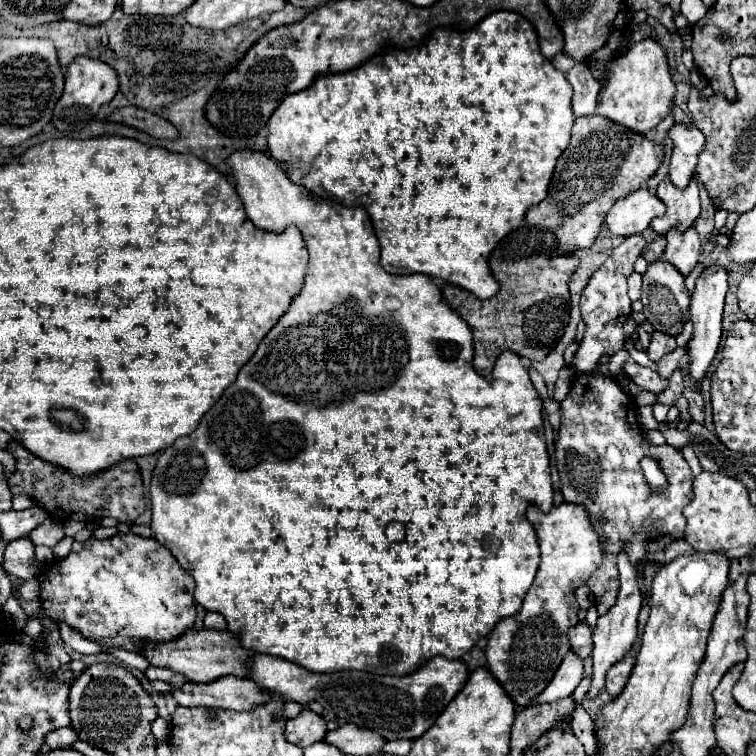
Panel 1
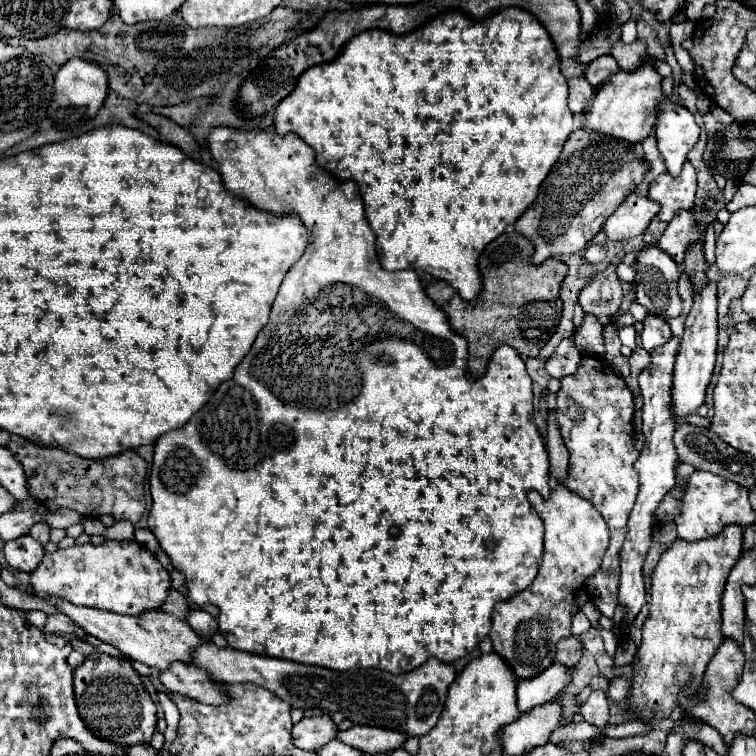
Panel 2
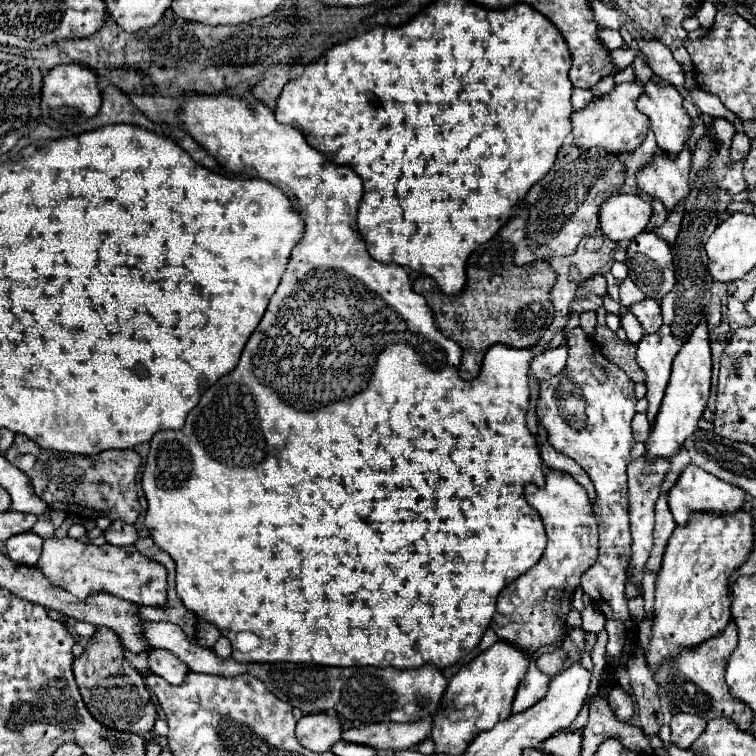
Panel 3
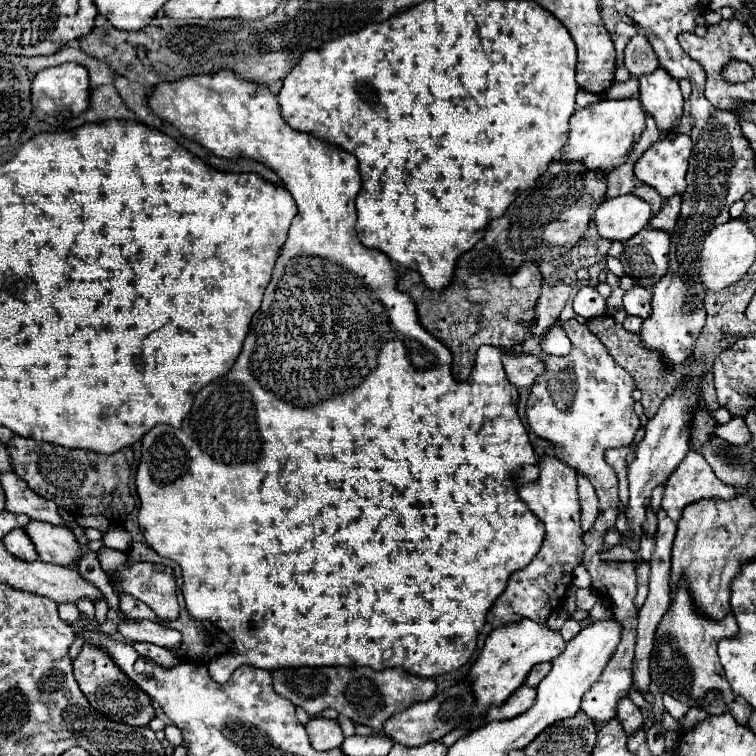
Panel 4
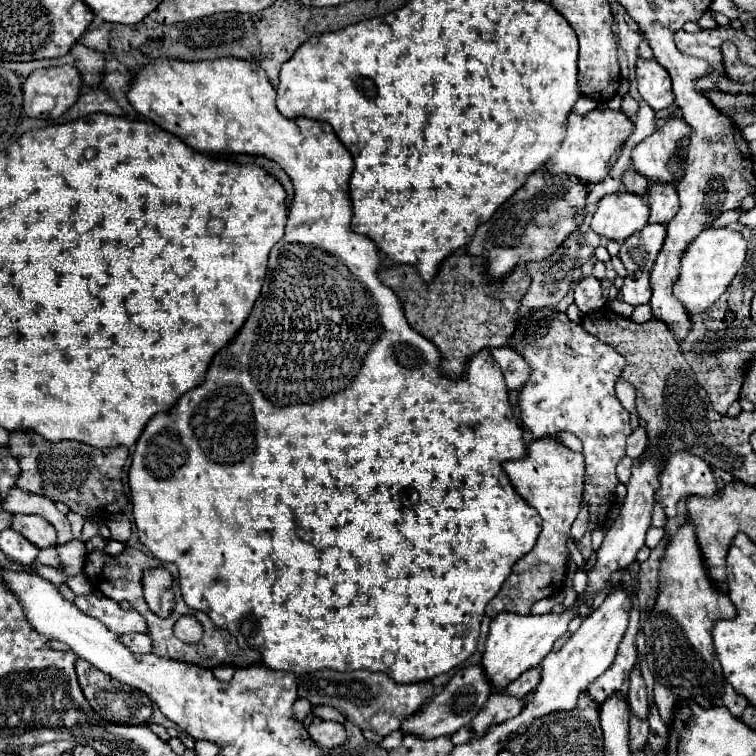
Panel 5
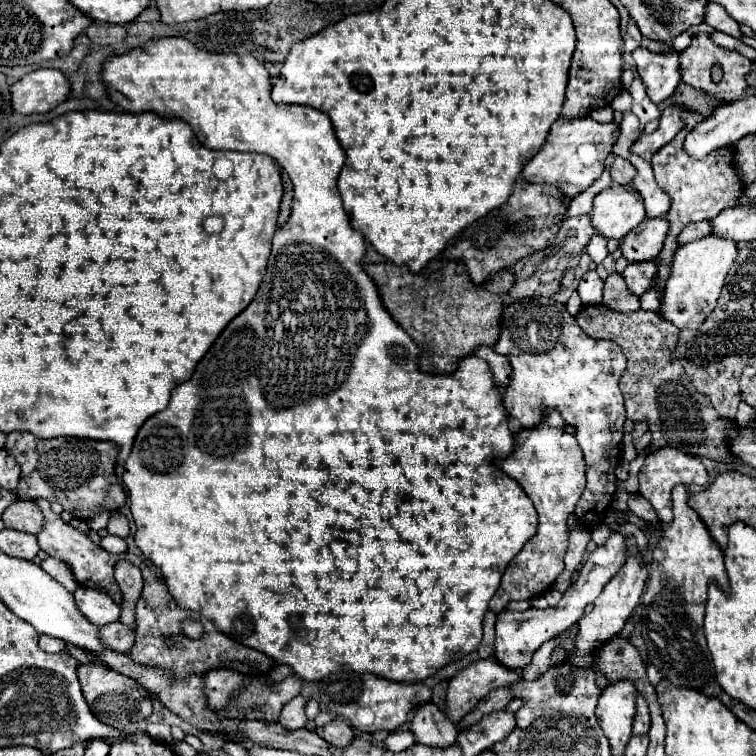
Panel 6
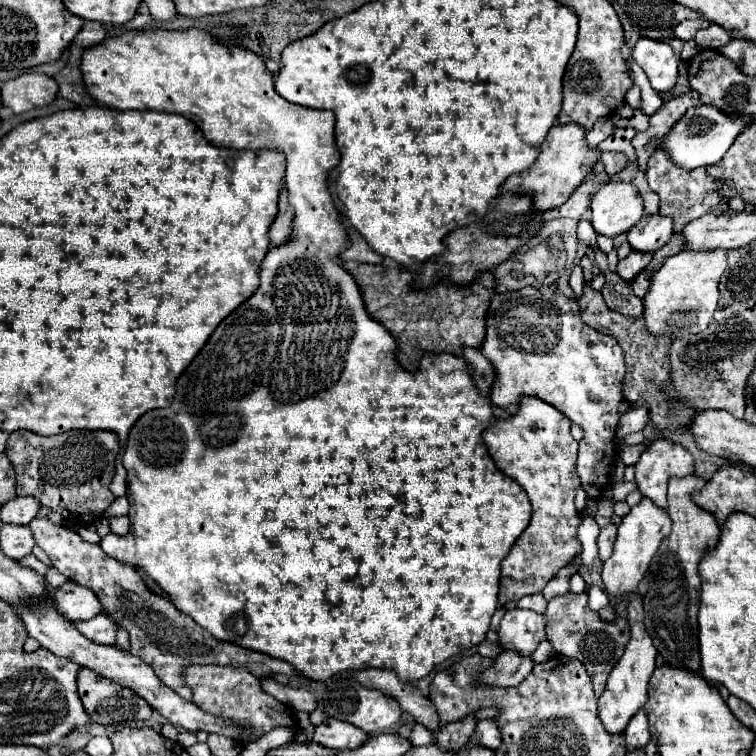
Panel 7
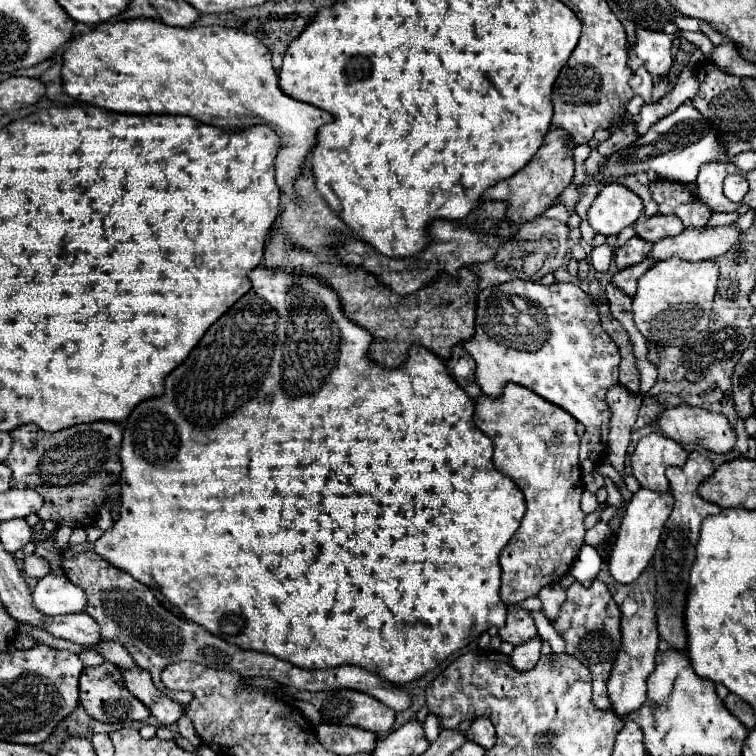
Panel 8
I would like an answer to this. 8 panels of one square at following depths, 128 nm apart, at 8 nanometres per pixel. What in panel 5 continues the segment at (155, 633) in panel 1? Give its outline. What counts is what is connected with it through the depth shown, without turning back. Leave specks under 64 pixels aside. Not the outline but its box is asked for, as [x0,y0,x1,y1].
[12,514,174,616]

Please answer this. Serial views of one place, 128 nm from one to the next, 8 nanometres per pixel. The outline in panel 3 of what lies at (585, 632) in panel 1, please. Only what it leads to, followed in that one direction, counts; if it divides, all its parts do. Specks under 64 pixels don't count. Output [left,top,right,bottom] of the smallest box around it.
[534,650,564,676]

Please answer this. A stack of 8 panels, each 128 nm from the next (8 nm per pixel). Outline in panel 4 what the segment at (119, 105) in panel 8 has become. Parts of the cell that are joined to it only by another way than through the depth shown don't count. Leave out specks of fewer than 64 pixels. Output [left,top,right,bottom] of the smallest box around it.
[136,70,544,682]

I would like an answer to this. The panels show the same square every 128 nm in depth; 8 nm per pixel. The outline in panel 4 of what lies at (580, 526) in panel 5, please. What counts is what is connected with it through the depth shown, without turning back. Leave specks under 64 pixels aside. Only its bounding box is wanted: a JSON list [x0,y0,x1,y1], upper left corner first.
[578,476,598,532]

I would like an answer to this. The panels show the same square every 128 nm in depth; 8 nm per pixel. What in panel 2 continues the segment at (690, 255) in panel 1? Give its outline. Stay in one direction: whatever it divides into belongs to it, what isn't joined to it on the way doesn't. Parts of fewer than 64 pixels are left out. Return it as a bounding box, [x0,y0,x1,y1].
[658,210,698,264]

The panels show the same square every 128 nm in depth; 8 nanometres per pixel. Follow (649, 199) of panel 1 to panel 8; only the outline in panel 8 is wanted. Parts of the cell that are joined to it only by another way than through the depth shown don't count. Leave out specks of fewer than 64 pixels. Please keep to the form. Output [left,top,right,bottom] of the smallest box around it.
[588,184,644,236]

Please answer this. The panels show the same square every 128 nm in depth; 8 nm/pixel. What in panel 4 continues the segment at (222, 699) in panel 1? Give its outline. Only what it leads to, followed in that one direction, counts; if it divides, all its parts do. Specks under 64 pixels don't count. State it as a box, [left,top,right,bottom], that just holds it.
[132,642,178,666]

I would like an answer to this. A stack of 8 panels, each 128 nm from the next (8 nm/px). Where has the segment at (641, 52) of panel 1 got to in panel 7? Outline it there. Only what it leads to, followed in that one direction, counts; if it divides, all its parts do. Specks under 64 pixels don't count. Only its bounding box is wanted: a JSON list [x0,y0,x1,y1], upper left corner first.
[500,124,598,212]

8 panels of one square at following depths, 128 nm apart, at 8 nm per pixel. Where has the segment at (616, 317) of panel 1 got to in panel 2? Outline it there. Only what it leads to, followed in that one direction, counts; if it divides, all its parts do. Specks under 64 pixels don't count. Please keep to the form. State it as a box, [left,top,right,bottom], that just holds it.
[544,264,622,378]

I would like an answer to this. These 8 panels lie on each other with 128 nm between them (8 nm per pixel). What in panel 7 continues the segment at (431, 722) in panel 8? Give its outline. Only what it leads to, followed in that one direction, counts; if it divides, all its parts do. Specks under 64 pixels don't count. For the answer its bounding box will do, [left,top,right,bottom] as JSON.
[408,724,434,746]

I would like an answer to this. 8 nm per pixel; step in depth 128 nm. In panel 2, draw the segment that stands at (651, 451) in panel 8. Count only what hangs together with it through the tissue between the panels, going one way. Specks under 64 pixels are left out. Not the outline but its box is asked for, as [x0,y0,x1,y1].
[674,470,754,542]

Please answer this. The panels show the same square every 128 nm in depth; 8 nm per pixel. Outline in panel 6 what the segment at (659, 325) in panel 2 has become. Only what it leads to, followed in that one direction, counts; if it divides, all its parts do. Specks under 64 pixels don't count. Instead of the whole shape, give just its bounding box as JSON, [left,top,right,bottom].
[622,260,656,296]

